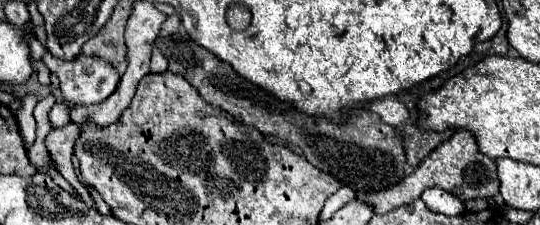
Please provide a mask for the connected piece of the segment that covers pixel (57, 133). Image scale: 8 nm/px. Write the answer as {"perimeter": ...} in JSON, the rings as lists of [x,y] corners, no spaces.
{"perimeter":[[[70,121],[67,126],[61,129],[52,129],[47,135],[45,145],[50,155],[52,155],[51,158],[56,162],[59,173],[79,192],[81,198],[89,206],[96,209],[95,203],[89,194],[89,188],[78,180],[72,165],[73,147],[79,133],[78,126]]]}

